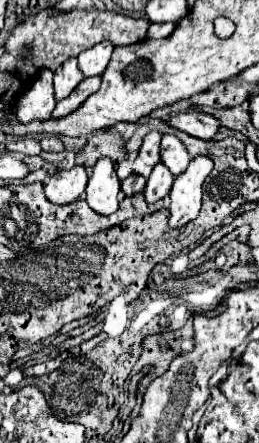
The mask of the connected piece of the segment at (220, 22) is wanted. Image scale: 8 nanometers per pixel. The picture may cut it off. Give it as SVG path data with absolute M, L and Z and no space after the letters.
M218 17L214 21L214 31L219 38L227 39L235 31L235 25L228 18Z

